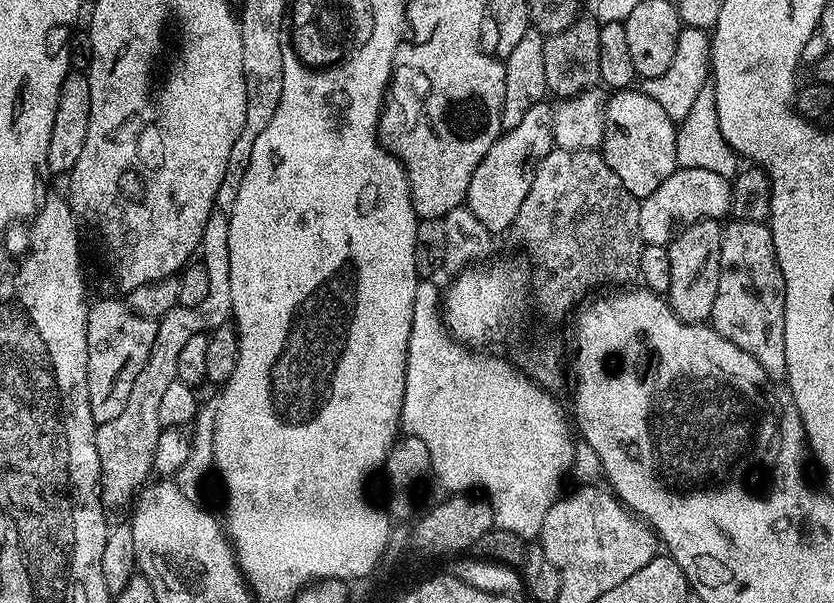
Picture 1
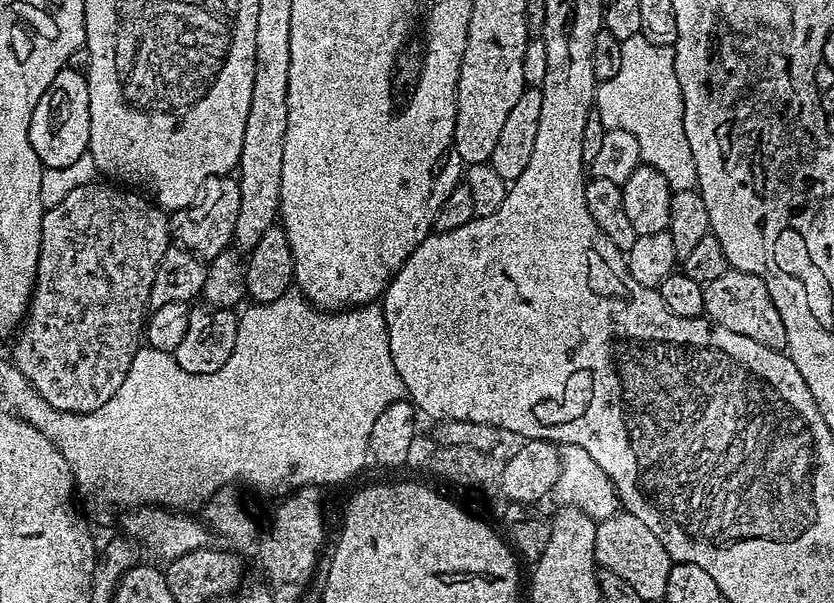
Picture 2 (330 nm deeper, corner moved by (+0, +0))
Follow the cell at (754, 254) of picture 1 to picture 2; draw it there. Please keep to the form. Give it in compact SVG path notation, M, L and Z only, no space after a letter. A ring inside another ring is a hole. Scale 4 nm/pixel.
M729 270L722 278L714 278L714 282L705 284L704 310L712 323L721 324L726 330L734 330L734 334L743 334L745 338L754 338L754 342L762 342L762 346L770 346L770 350L784 352L788 347L782 314L778 314L778 306L774 306L766 282L754 274Z

